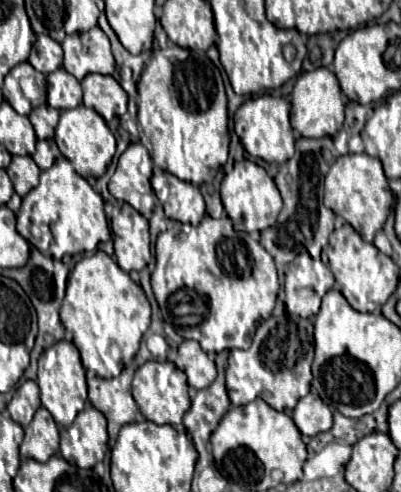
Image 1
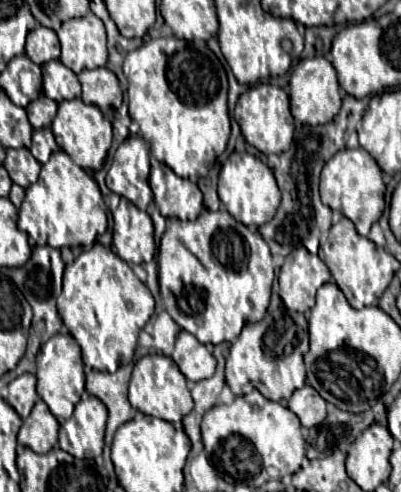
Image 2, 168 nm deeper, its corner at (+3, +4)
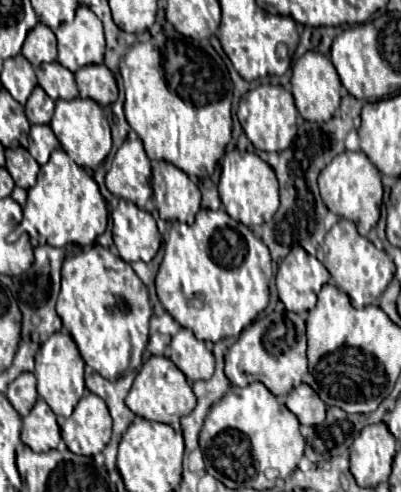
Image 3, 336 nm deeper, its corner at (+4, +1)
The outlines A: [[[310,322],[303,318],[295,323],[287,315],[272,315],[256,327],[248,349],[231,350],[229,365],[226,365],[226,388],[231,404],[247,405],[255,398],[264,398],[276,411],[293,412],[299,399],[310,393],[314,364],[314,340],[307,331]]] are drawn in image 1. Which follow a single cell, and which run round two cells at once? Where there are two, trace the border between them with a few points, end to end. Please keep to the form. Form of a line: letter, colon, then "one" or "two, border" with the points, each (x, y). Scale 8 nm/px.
A: one

